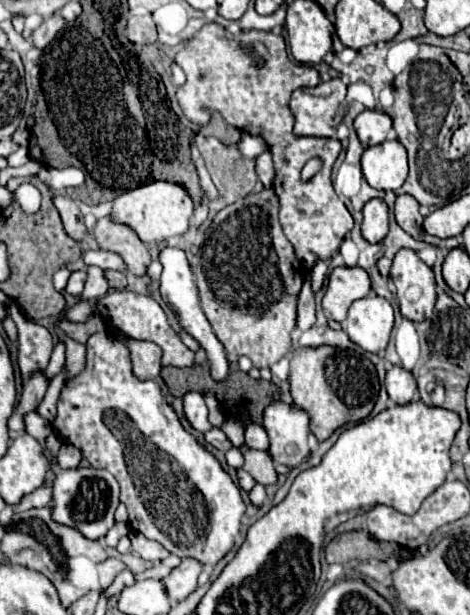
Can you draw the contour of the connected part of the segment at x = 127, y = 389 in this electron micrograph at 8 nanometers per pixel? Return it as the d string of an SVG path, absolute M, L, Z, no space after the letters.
M105 331L89 337L85 371L61 391L55 429L67 443L81 449L91 467L107 469L115 475L121 485L121 503L125 503L129 523L135 531L143 533L147 539L159 541L169 553L181 559L191 557L201 565L213 565L231 551L235 537L241 531L241 517L245 515L239 487L223 471L219 461L181 427L175 411L165 401L161 387L155 381L139 381L133 375L129 349Z

